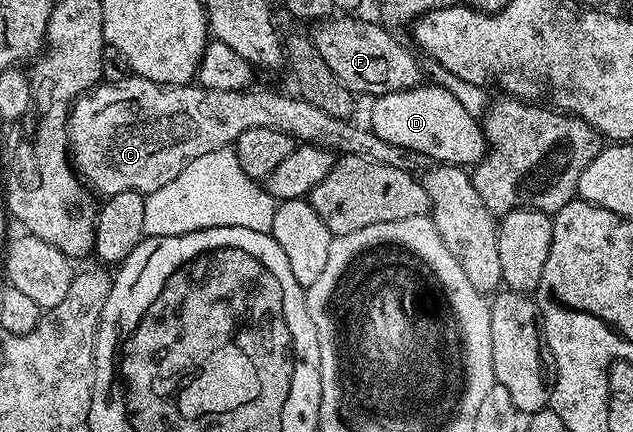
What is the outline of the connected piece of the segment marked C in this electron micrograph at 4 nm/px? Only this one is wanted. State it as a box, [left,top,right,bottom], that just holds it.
[70,76,429,196]

